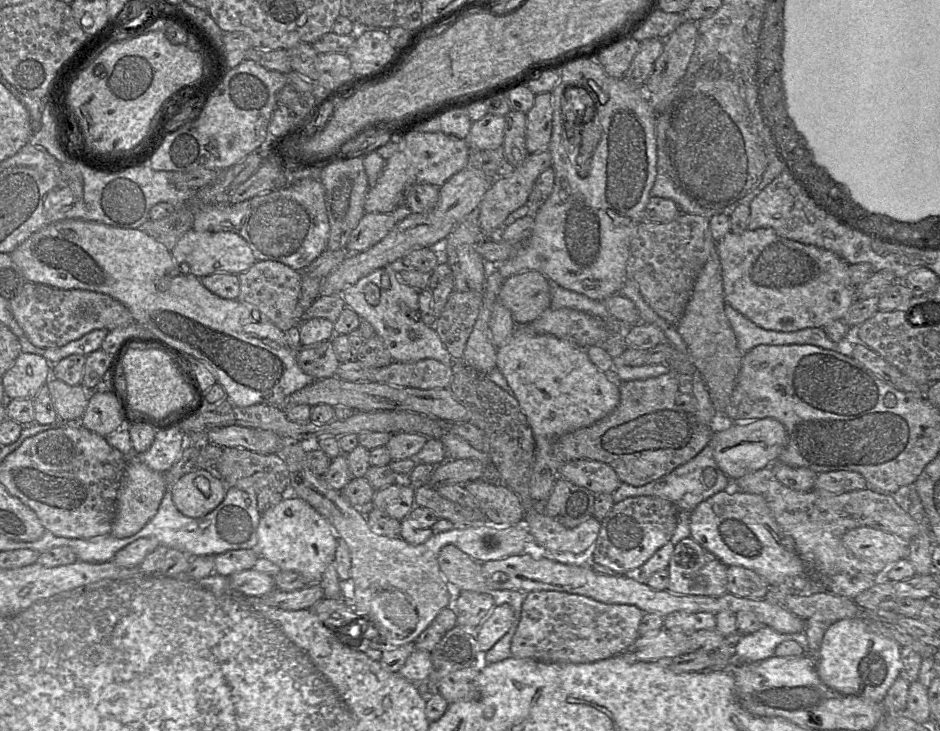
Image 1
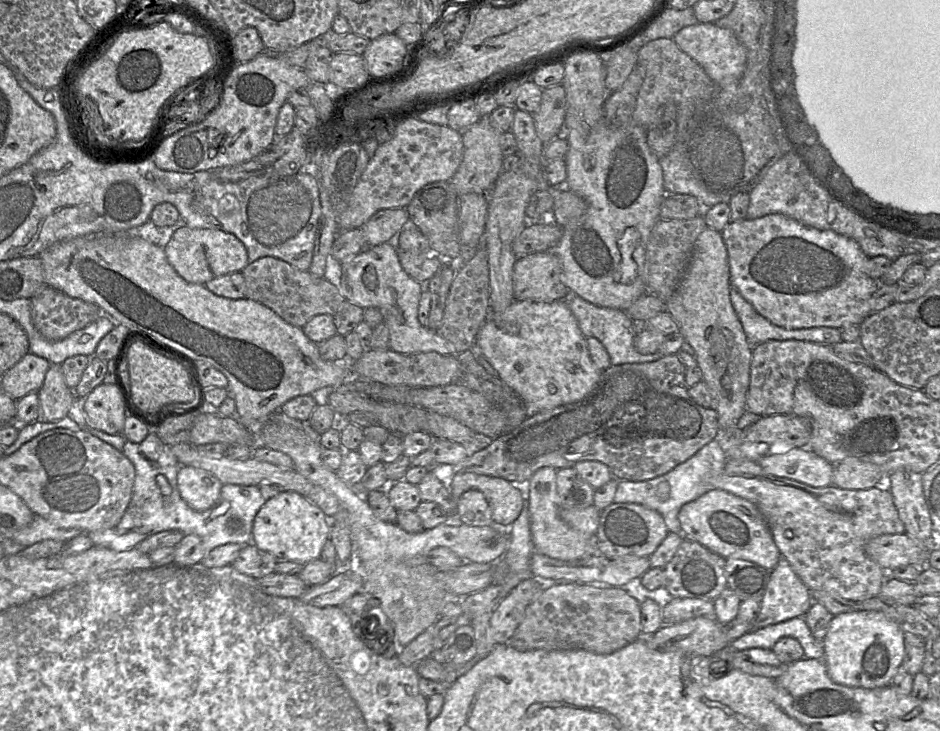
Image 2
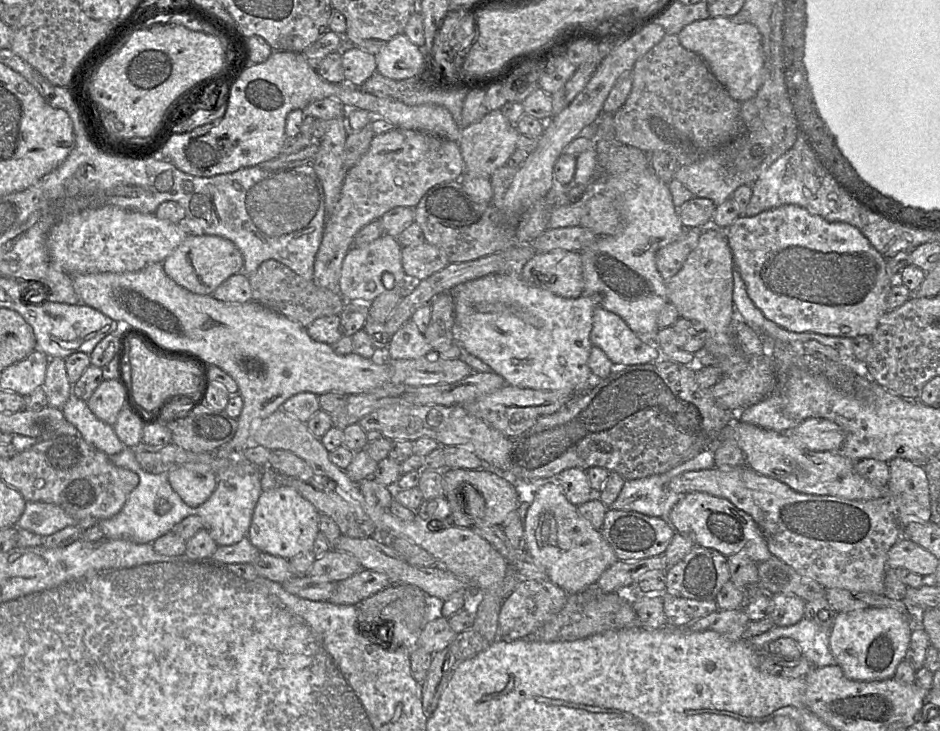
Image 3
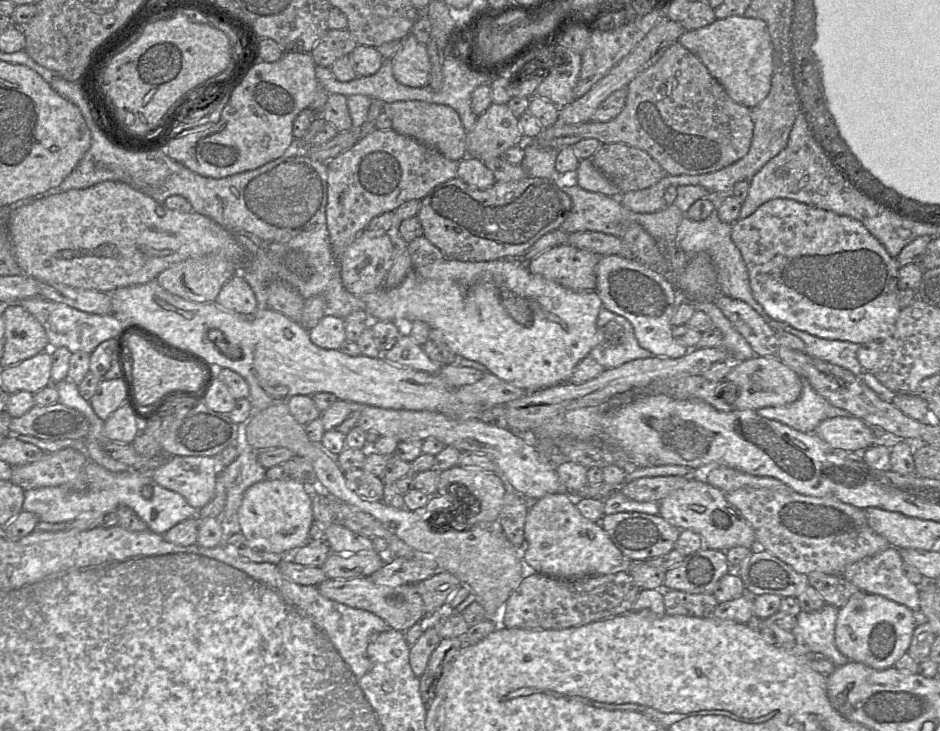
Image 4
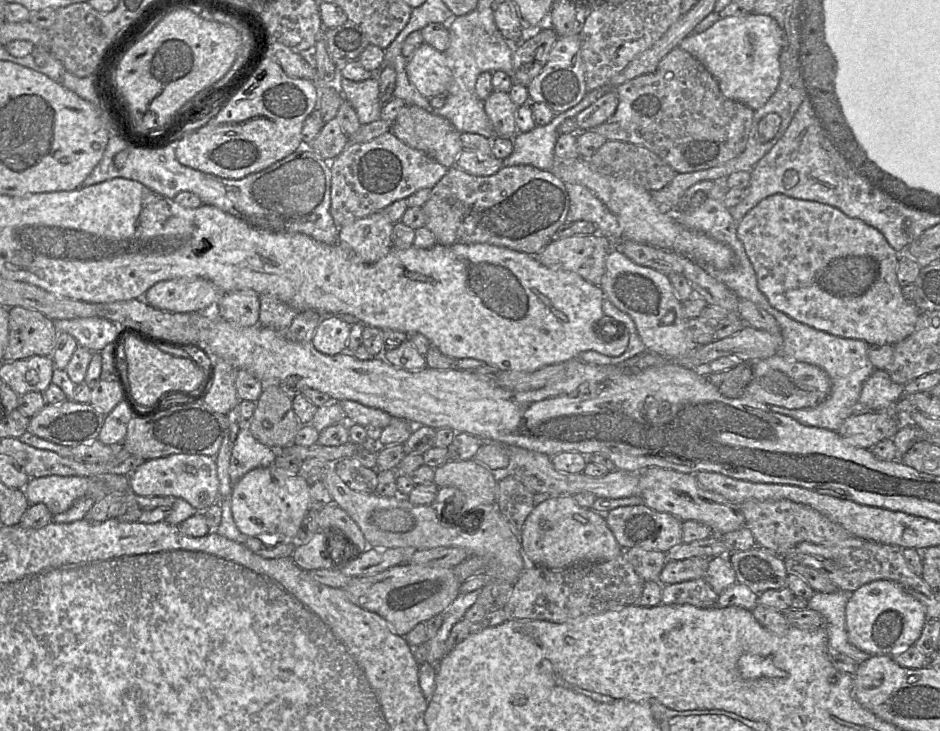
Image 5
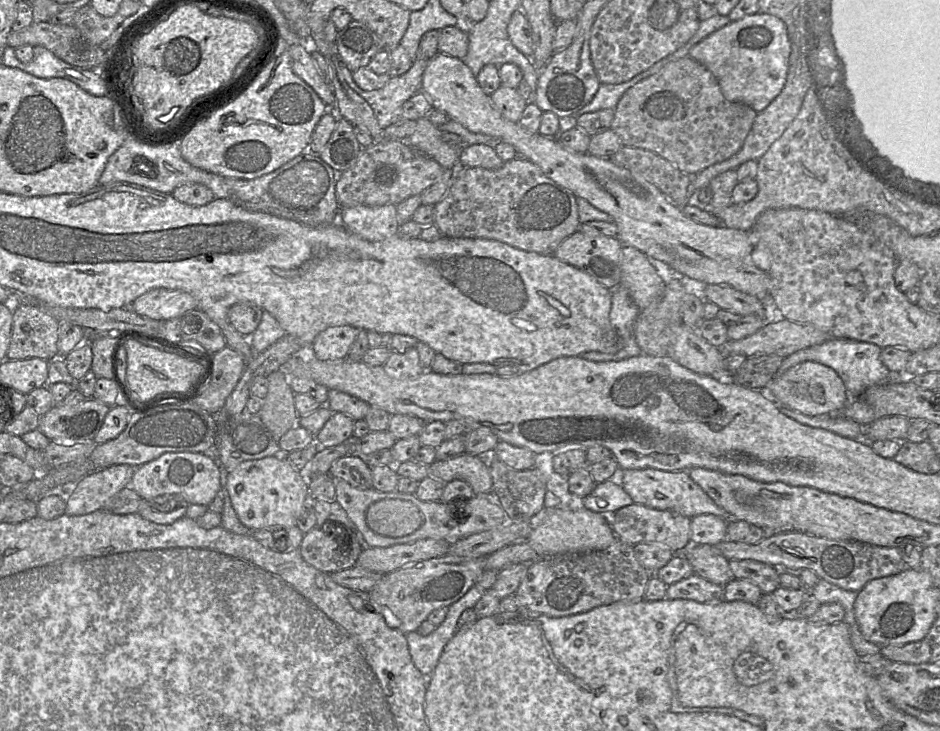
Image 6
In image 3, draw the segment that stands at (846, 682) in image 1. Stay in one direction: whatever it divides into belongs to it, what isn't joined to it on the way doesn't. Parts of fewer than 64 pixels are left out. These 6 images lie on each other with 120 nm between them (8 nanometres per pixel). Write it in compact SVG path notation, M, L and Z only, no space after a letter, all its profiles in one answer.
M870 607L851 612L836 613L830 630L829 648L846 678L856 681L881 681L893 678L897 666L904 660L911 639L913 626L893 608Z

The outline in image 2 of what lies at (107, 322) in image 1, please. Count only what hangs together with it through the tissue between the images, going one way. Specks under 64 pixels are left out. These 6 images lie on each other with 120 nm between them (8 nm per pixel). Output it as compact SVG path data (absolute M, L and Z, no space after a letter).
M50 286L31 298L32 323L47 340L62 340L102 316L110 317L96 304L72 298Z

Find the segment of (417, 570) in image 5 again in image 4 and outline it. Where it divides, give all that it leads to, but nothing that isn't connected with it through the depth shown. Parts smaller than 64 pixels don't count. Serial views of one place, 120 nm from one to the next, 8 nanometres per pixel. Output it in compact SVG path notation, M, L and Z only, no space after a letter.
M357 577L353 579L327 578L316 587L324 597L353 608L372 612L391 628L403 633L426 616L423 599L416 591L415 584L386 586L375 584L368 577Z

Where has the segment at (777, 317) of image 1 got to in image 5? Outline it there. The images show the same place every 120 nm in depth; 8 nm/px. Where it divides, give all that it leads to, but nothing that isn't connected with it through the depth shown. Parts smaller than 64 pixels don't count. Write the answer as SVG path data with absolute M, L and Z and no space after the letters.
M774 194L763 199L738 222L737 235L755 271L758 288L766 296L773 308L793 320L834 336L862 340L868 345L895 345L915 330L921 311L917 309L914 303L908 302L902 294L902 287L897 280L897 266L900 254L889 245L879 231L862 220L850 218L839 209L827 204Z

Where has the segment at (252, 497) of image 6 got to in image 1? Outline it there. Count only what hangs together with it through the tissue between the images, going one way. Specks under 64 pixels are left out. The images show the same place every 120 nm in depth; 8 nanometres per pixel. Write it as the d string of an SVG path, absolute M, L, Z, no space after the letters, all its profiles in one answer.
M287 494L272 508L261 514L257 528L257 551L281 570L301 574L307 585L320 582L327 566L335 559L338 536L330 523L308 502Z

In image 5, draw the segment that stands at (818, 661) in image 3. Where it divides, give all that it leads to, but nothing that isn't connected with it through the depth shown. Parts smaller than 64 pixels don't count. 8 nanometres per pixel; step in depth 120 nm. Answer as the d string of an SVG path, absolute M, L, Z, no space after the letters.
M837 590L833 593L815 592L808 600L808 608L818 611L825 618L830 650L843 653L857 663L871 657L870 654L858 649L848 640L846 630L846 605L851 593Z

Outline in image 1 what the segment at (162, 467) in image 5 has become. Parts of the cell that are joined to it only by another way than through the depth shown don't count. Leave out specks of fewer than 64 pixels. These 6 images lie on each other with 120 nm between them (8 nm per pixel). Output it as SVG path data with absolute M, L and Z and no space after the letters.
M196 469L172 485L172 499L177 509L190 518L201 518L224 500L227 486L213 471Z

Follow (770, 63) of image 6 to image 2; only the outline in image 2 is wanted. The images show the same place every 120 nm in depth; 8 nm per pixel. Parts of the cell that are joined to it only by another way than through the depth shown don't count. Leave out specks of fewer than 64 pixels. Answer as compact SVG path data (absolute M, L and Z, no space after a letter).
M697 23L679 30L673 37L678 47L695 60L718 87L736 84L746 67L746 50L735 35L715 23Z

